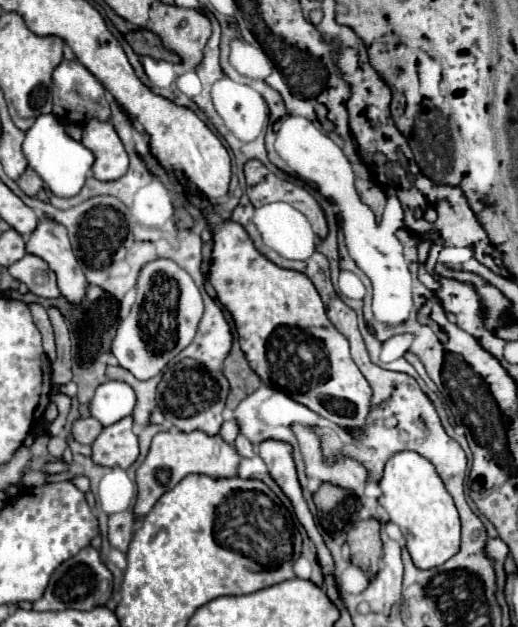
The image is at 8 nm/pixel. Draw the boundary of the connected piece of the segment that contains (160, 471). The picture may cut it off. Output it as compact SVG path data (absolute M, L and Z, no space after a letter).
M166 431L158 433L152 439L150 453L144 463L136 469L136 483L138 483L138 501L134 505L136 517L146 515L154 503L170 489L174 489L186 475L204 473L210 477L234 477L240 465L240 455L234 445L226 443L220 435L206 435L204 431Z

